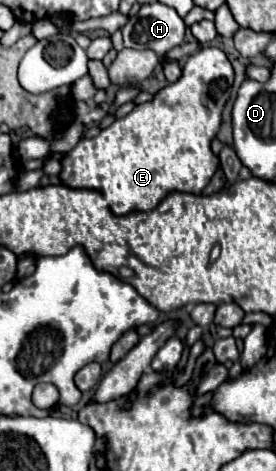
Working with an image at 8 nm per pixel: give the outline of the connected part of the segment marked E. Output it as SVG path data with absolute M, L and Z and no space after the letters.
M212 46L198 50L188 58L178 82L162 88L152 102L118 118L96 138L82 138L74 150L66 152L60 158L60 184L100 192L116 216L134 210L148 212L170 192L200 194L220 166L210 150L210 140L220 128L222 106L232 84L234 70L226 54Z

